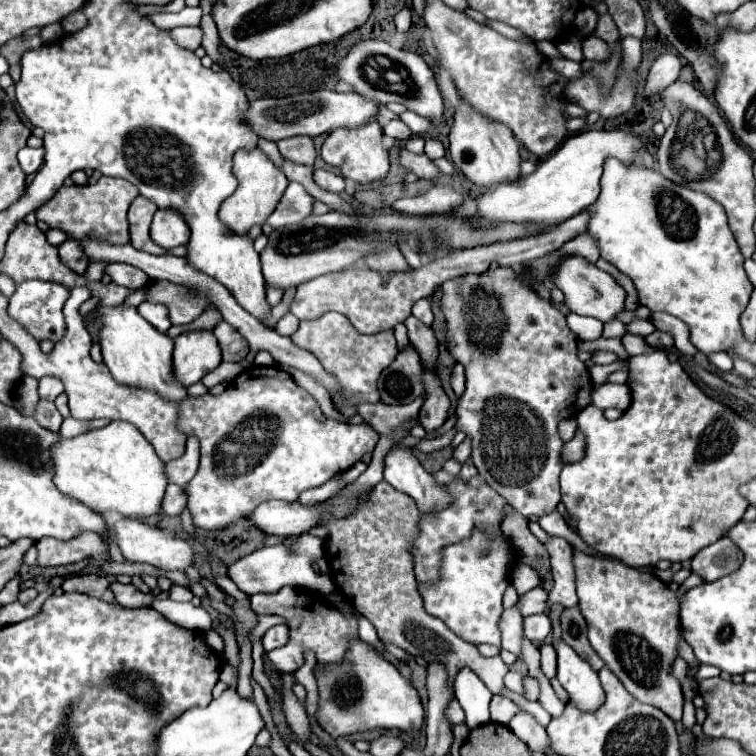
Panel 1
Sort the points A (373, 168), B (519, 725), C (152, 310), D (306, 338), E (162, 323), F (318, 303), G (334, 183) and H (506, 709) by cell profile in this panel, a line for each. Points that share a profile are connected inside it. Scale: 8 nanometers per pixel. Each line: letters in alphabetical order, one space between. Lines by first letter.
A
B
C E
D
F
G
H

